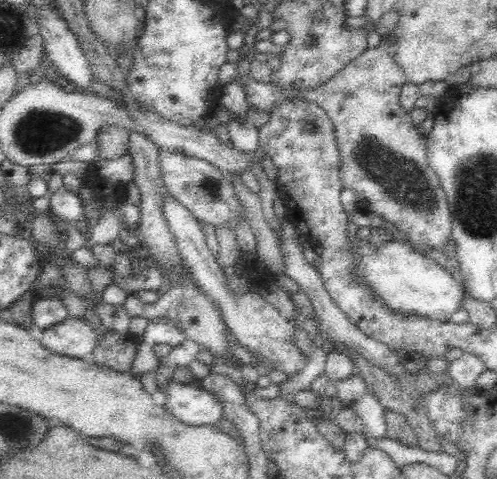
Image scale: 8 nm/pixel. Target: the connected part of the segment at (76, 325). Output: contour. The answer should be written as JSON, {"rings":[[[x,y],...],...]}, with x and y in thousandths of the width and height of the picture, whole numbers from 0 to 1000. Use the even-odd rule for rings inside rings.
{"rings":[[[139,662],[72,697],[97,731],[157,749],[179,745],[197,718],[191,689],[167,664]]]}

